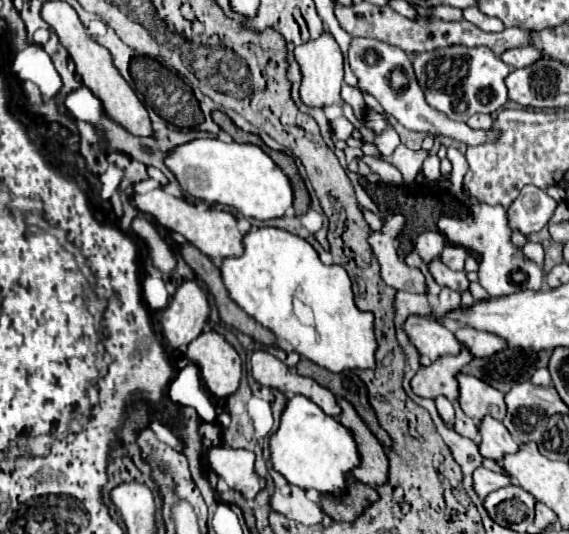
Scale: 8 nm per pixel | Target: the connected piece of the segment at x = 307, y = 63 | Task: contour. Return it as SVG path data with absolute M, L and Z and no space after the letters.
M322 32L320 38L298 46L294 50L294 58L300 64L302 76L304 76L302 86L300 86L300 98L304 104L328 106L334 100L340 100L340 86L344 80L344 54L330 32Z

